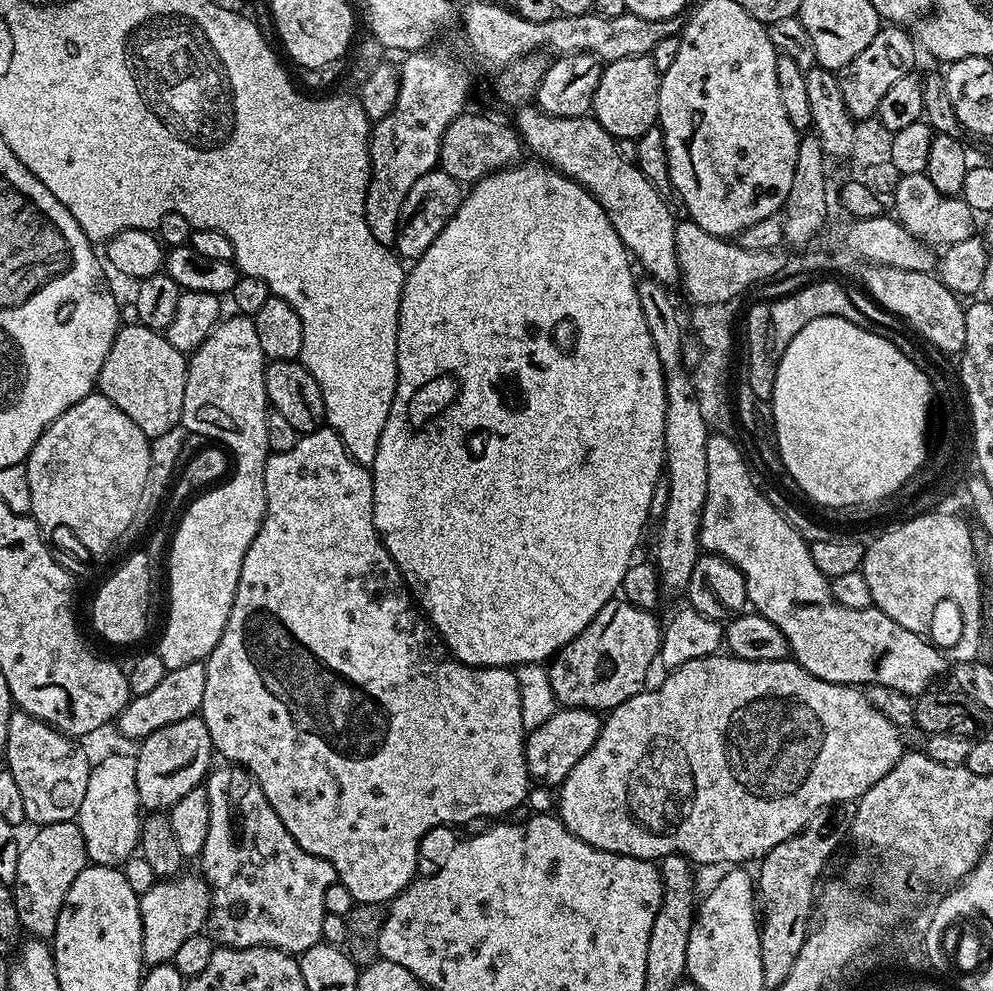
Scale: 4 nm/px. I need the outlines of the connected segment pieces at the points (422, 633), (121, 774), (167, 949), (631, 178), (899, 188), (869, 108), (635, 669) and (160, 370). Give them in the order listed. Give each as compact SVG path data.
M327 426L318 429L316 432L305 432L299 437L294 450L285 452L274 452L269 455L264 471L264 493L268 495L268 504L264 507L264 521L260 523L258 534L254 542L250 542L250 550L246 550L246 558L242 562L242 574L238 578L238 590L234 594L234 602L230 610L230 618L226 622L226 630L222 638L218 638L218 646L208 655L206 661L206 694L202 694L202 706L199 716L206 722L206 730L210 730L212 747L217 753L225 757L225 761L231 762L244 768L262 786L262 794L266 794L266 802L282 818L282 826L290 830L290 838L306 850L306 854L314 854L330 866L334 866L336 879L349 890L356 904L378 904L387 905L401 892L407 888L413 880L417 879L416 863L420 860L420 843L424 835L431 828L440 828L443 824L468 824L471 820L480 820L483 816L496 816L492 818L504 818L507 812L512 812L521 803L527 801L530 791L530 777L526 766L526 754L524 753L524 742L526 729L522 722L522 698L518 690L518 678L512 668L472 668L469 664L463 664L449 652L439 632L432 627L427 616L420 611L413 595L408 591L408 585L404 583L402 574L394 561L387 559L388 551L380 541L380 535L376 532L376 523L372 520L372 473L365 465L351 456L334 429Z
M116 752L113 756L104 756L93 763L88 770L86 794L82 794L82 802L74 817L76 825L82 830L82 838L86 842L86 854L93 864L101 864L107 868L123 865L137 851L140 843L140 825L142 809L138 798L138 782L136 781L135 755Z
M181 874L157 879L153 887L140 896L145 965L155 966L171 962L174 954L178 954L178 946L182 946L186 938L194 938L205 931L211 909L212 889L208 887L208 881L203 875Z
M538 106L515 109L514 127L523 147L532 151L537 161L556 168L563 176L577 180L602 206L606 218L622 238L631 259L645 268L647 275L665 286L680 279L676 257L677 217L672 217L665 197L653 186L633 161L618 154L616 137L591 115L552 116Z
M927 173L906 175L897 179L894 188L894 216L908 233L934 248L945 248L954 242L965 241L975 235L974 219L976 214L963 200L963 197L944 196L934 189Z
M884 26L862 50L862 54L855 56L846 67L839 69L837 75L838 87L842 92L845 108L854 121L875 117L878 110L878 102L882 102L886 90L898 82L898 78L909 75L913 71L912 63L916 60L917 45L904 33L905 29L900 26Z
M614 598L598 610L598 614L564 647L564 656L556 653L547 665L550 676L550 686L556 695L557 705L566 708L591 708L593 710L611 710L622 702L634 698L645 691L648 671L652 663L657 663L660 655L662 624L652 617L653 613L647 608L634 606L623 598Z
M139 322L125 323L116 333L110 354L102 362L98 381L99 395L110 398L138 430L148 437L166 434L180 423L182 398L186 390L188 361L185 353L170 346L167 335L150 330Z

